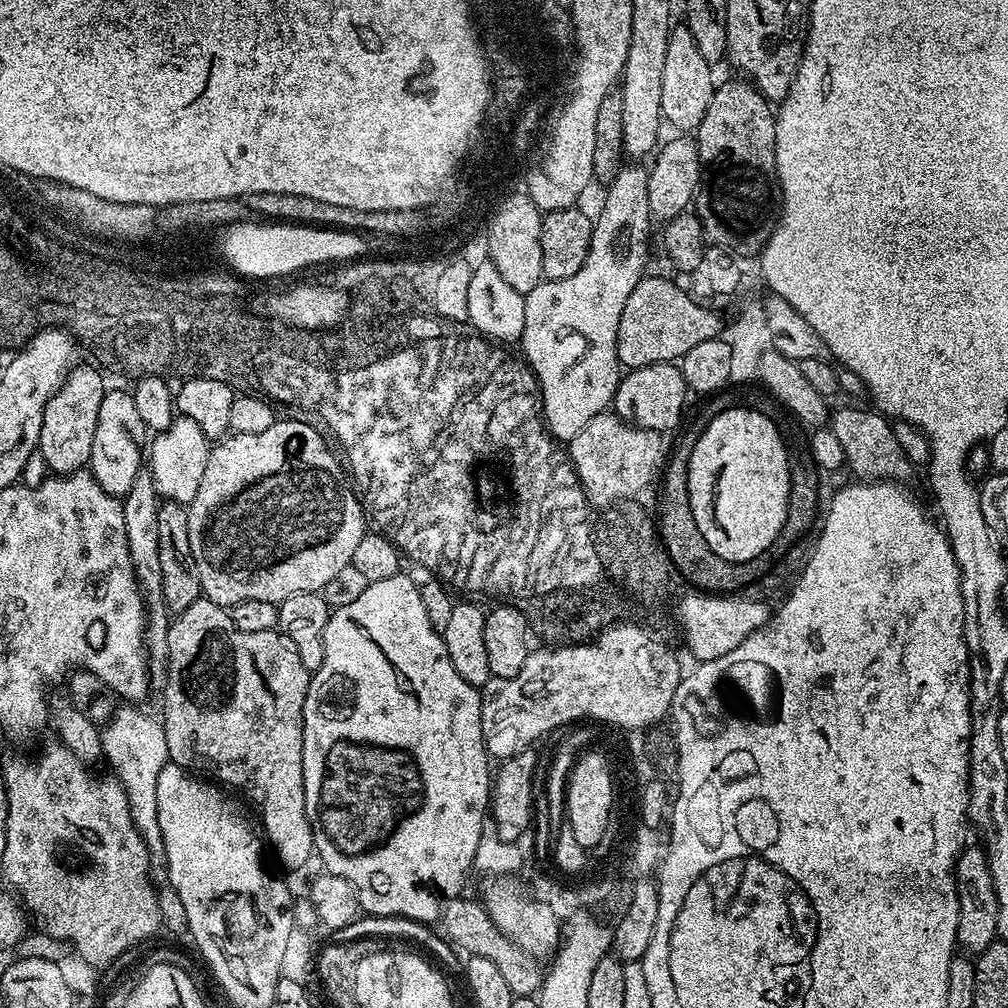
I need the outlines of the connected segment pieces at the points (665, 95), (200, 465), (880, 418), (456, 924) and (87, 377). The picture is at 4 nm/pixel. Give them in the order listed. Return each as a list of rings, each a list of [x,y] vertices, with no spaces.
[[[687,26],[673,27],[666,47],[666,62],[662,75],[662,110],[661,117],[676,127],[680,134],[688,134],[700,125],[706,114],[706,106],[710,106],[710,98],[714,91],[712,82],[713,65],[702,58],[702,50],[698,50],[698,42],[694,42],[694,34],[690,34]]]
[[[177,415],[166,430],[155,433],[151,437],[152,449],[146,452],[146,468],[152,473],[156,493],[164,500],[173,500],[187,505],[198,494],[198,486],[202,482],[202,474],[206,470],[210,441],[206,434],[191,418]]]
[[[840,408],[831,413],[830,430],[838,442],[842,442],[842,454],[847,471],[852,471],[853,477],[859,478],[864,482],[904,482],[904,479],[914,471],[914,465],[903,453],[902,446],[895,438],[895,430],[890,423],[889,417],[879,411],[871,410],[867,412],[864,408]]]
[[[467,898],[449,900],[443,905],[440,926],[451,945],[456,944],[467,955],[484,957],[493,962],[501,970],[502,978],[513,995],[530,996],[540,992],[544,977],[541,961],[510,942],[494,925],[485,908],[470,903]]]
[[[87,362],[73,368],[46,402],[46,410],[42,414],[38,456],[44,459],[49,473],[79,472],[91,461],[94,429],[98,426],[98,406],[102,406],[106,391],[105,373],[99,367],[96,368],[91,368]]]

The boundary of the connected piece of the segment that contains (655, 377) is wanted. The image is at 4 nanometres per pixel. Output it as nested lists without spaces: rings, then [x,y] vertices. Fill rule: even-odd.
[[[661,362],[633,368],[625,371],[616,387],[614,401],[615,415],[629,422],[635,421],[639,427],[649,428],[652,432],[668,434],[668,431],[679,429],[682,424],[680,415],[684,412],[684,399],[690,396],[688,383],[679,367],[672,362]]]

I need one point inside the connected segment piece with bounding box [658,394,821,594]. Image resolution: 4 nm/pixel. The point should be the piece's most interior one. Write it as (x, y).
(691, 557)

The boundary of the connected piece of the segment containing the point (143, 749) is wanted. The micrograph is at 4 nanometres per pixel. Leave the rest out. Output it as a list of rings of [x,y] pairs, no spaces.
[[[120,706],[112,713],[112,719],[103,725],[100,741],[104,747],[103,759],[108,760],[121,786],[126,790],[126,798],[130,806],[132,821],[142,834],[152,857],[152,872],[167,873],[168,863],[164,857],[162,830],[158,826],[158,774],[162,774],[162,766],[170,761],[166,750],[166,734],[163,723],[144,712],[139,712],[136,706]]]

